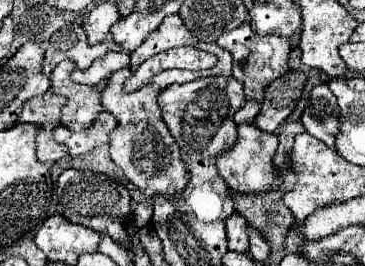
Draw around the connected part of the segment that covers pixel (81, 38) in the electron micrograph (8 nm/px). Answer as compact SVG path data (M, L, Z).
M70 25L70 27L56 31L46 41L46 59L44 59L42 71L46 75L50 75L52 69L64 59L74 61L76 67L80 67L80 69L88 69L94 59L104 57L106 53L118 51L118 49L122 49L122 45L116 43L112 37L102 43L90 45L86 31L80 25Z

